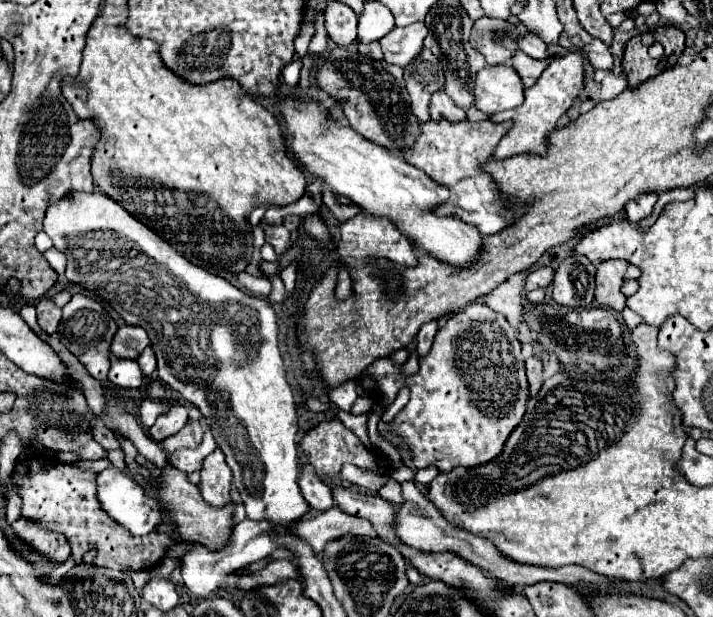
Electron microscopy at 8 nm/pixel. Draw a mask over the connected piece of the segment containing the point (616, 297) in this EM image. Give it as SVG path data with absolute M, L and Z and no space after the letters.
M607 259L597 265L597 289L595 301L601 307L611 307L623 311L625 295L621 293L621 285L627 271L627 261L623 259Z

